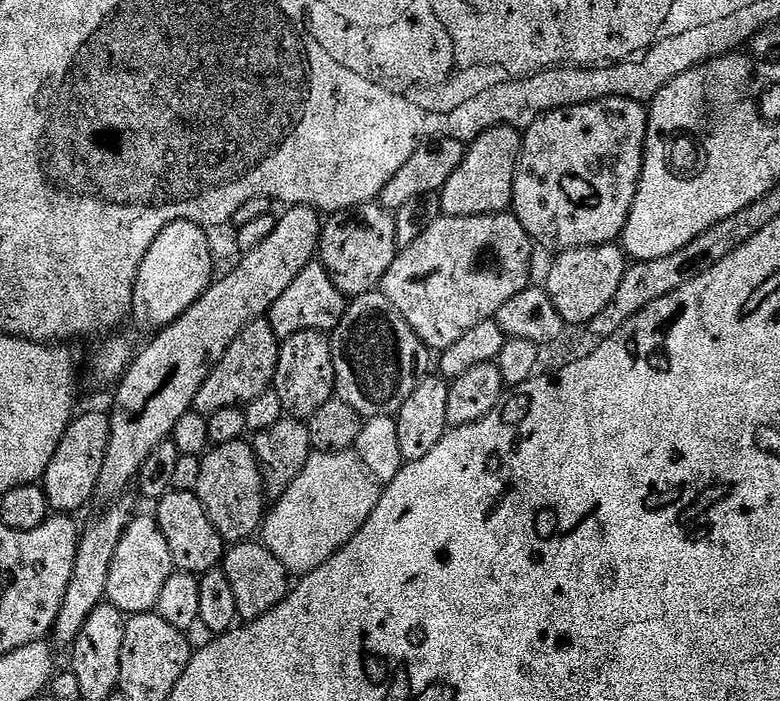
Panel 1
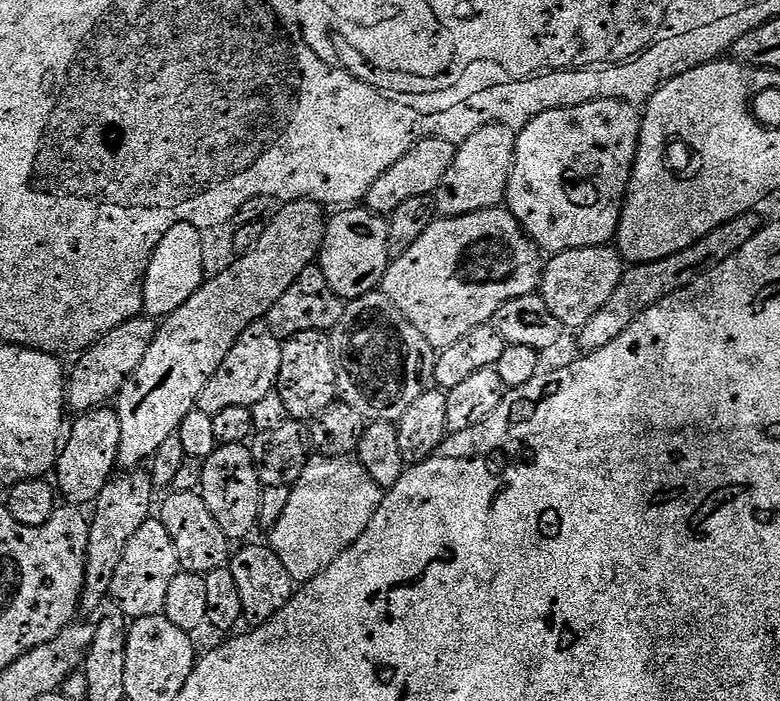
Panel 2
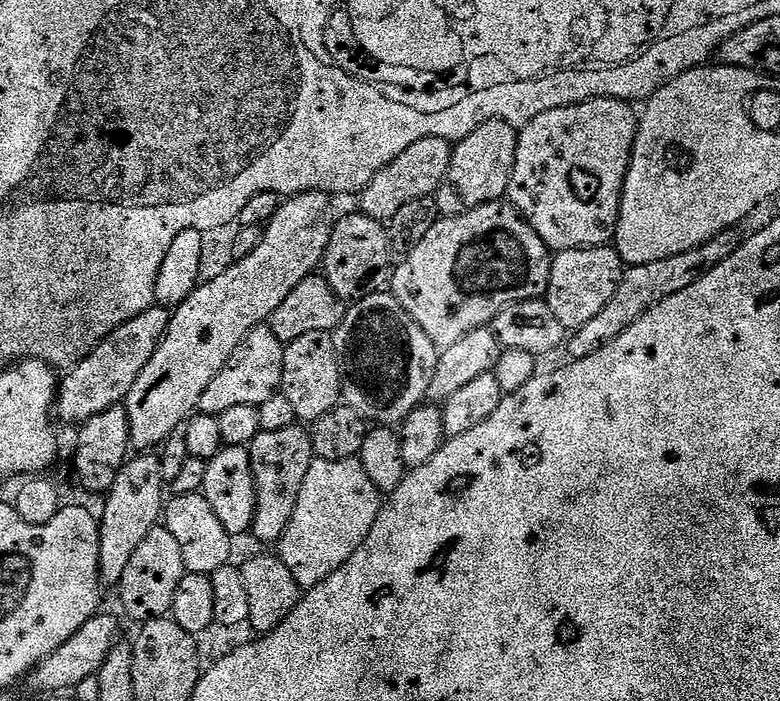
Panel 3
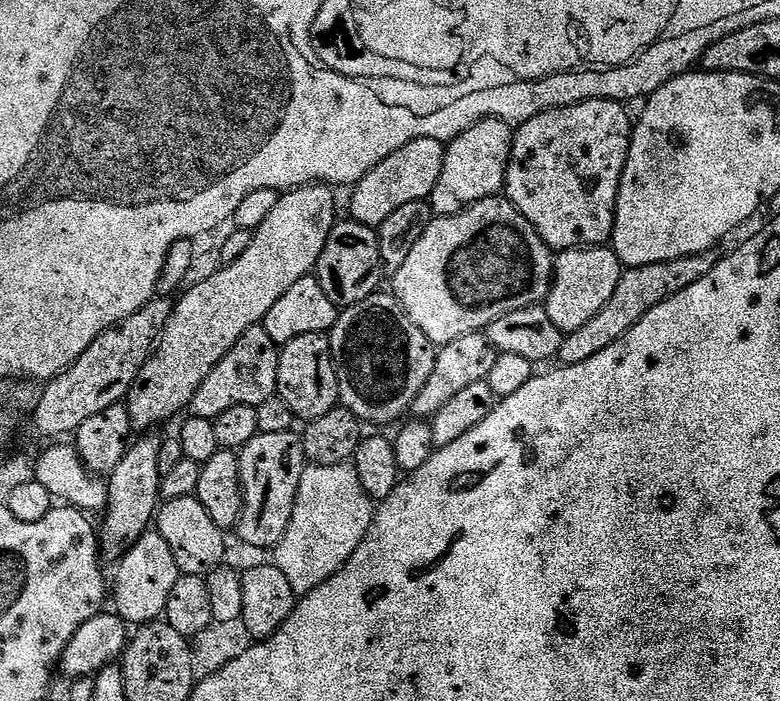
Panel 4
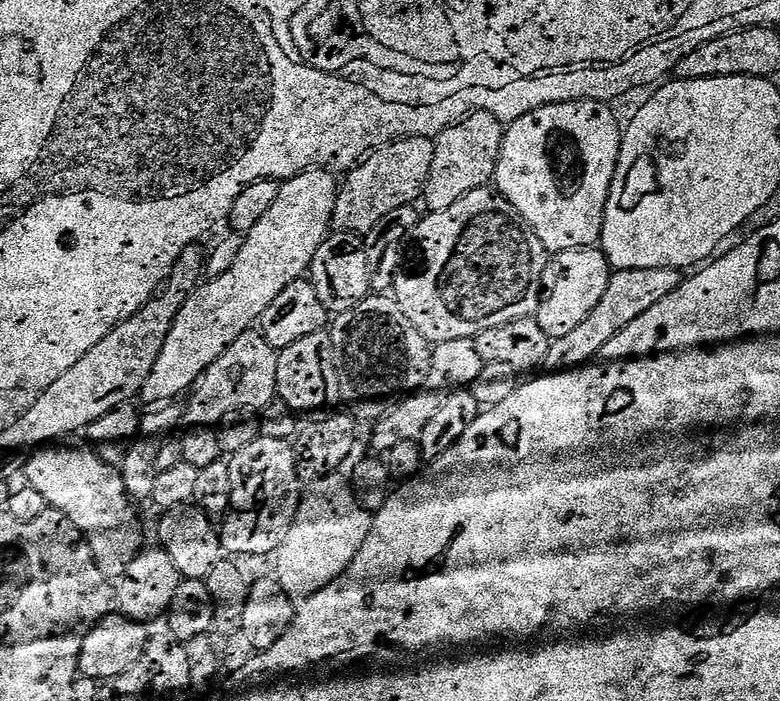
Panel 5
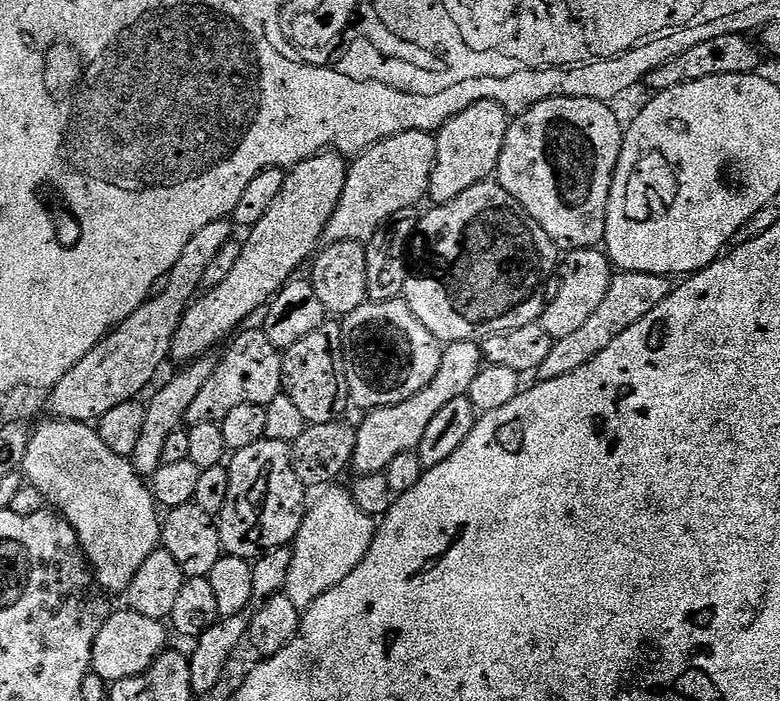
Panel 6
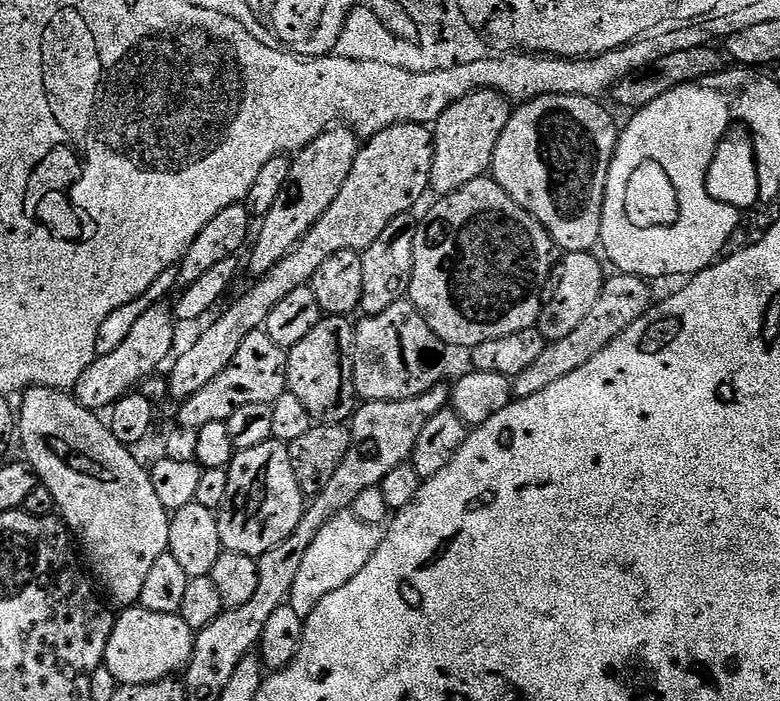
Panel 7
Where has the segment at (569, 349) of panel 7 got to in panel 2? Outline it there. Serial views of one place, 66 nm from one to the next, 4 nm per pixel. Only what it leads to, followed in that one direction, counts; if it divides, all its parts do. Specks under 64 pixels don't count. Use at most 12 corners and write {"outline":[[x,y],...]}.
{"outline":[[755,211],[670,258],[629,267],[579,329],[607,349],[641,312],[718,267],[760,233]]}

